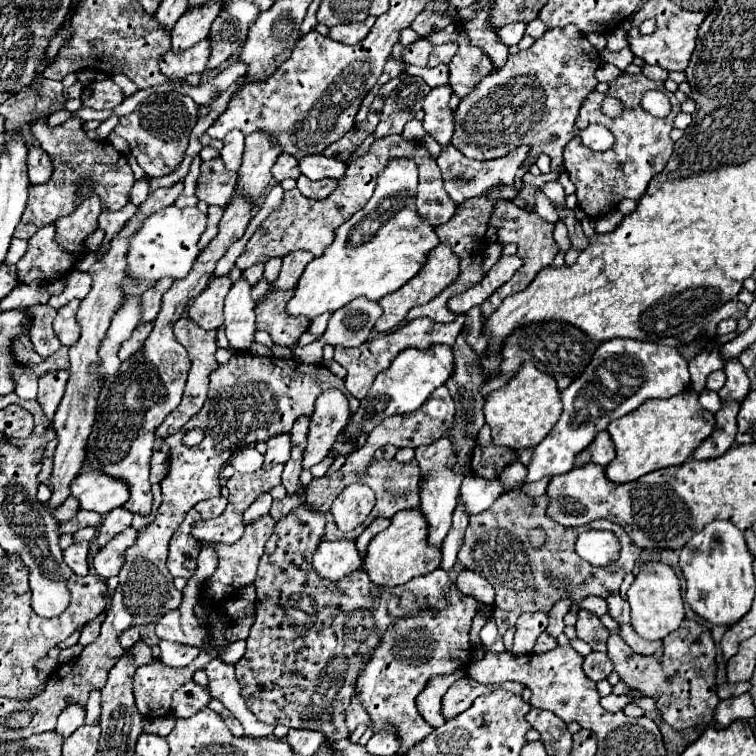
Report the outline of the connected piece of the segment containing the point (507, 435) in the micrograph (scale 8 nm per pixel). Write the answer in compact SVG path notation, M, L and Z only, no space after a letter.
M523 362L515 376L485 400L485 422L493 430L493 442L513 450L535 448L555 426L561 414L561 398L553 376L539 372L531 362Z

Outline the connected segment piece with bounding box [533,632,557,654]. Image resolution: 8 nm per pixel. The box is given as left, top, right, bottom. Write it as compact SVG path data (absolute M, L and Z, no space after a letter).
M545 632L541 634L541 638L537 640L537 644L535 644L535 654L543 654L543 652L547 652L547 650L551 650L551 648L555 648L557 646L557 640L555 638L551 638L551 636L547 636Z

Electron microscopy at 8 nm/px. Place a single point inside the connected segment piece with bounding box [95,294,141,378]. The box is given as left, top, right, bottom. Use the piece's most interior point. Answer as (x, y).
(125, 320)

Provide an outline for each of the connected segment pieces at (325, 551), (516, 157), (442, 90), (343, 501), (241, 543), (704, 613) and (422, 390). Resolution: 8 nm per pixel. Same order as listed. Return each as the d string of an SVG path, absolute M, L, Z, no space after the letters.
M321 542L313 554L313 570L331 582L339 582L359 568L361 556L355 550L355 542Z
M449 144L447 148L443 148L441 156L437 158L437 164L443 172L443 182L445 182L445 190L449 192L451 200L455 204L459 202L465 202L469 198L475 198L475 196L481 196L487 188L503 182L503 184L513 184L513 176L517 172L517 168L523 164L523 160L527 158L529 154L529 146L519 146L515 148L513 152L509 152L507 156L503 158L495 158L495 160L485 160L485 162L479 162L479 160L471 160L467 156L463 156L453 144Z
M439 86L433 88L423 102L425 132L429 132L441 146L449 144L455 126L455 116L449 108L449 98L451 98L451 88Z
M349 484L331 506L333 520L339 530L351 532L365 522L369 512L373 510L375 494L367 484Z
M267 514L263 518L259 518L257 522L245 526L245 532L243 536L235 542L235 544L213 544L217 554L219 554L219 568L215 570L215 574L205 582L203 586L203 600L207 604L215 604L215 602L221 602L225 598L231 598L235 596L243 586L255 582L255 574L257 574L257 566L259 566L259 560L263 556L263 548L265 548L265 542L267 538L271 536L271 530L273 530L273 518Z
M711 522L697 532L691 542L681 548L679 566L687 580L685 600L703 620L719 626L733 626L749 612L755 596L753 556L747 552L741 530L731 522Z
M437 344L437 346L431 346L429 350L419 350L419 348L403 350L403 354L399 354L395 362L375 378L367 398L361 400L357 414L351 416L347 434L371 432L387 416L409 414L417 410L431 396L435 388L447 382L447 378L453 374L453 368L455 368L455 360L453 360L451 346Z

